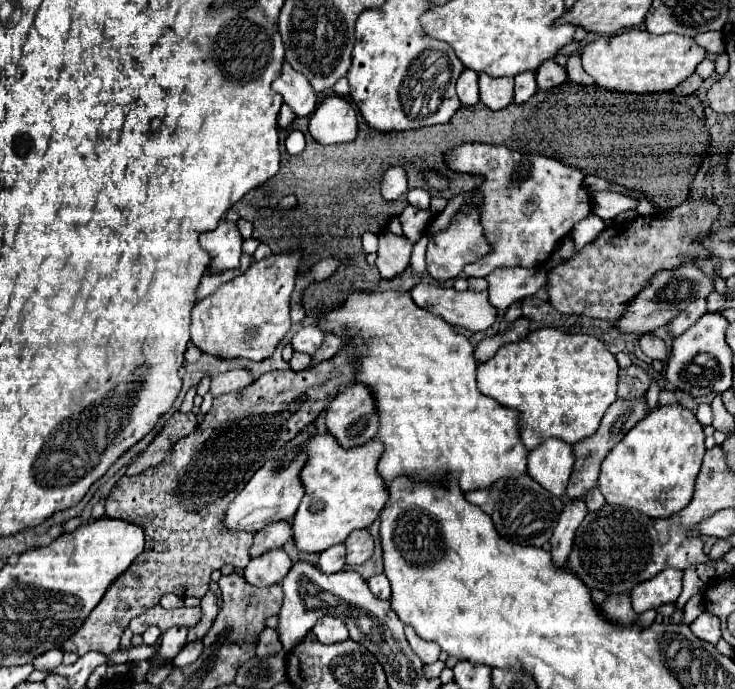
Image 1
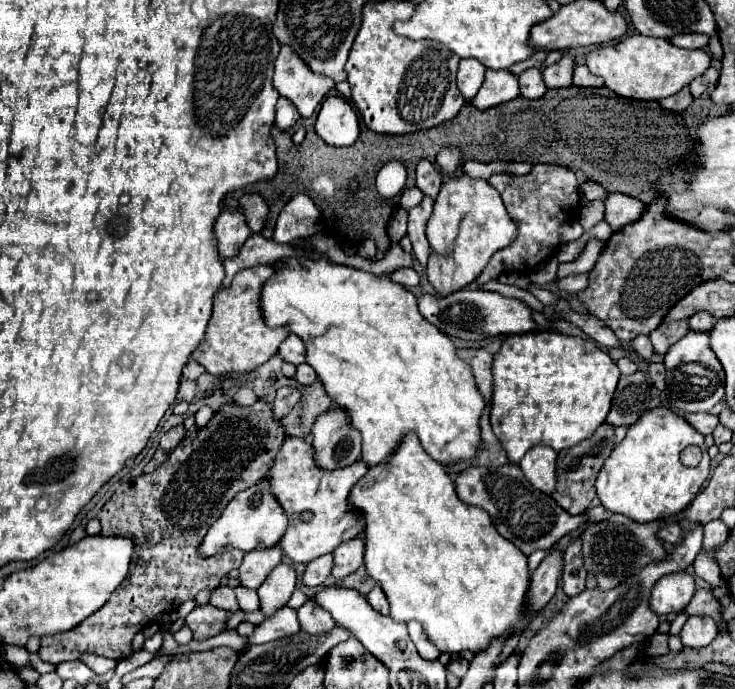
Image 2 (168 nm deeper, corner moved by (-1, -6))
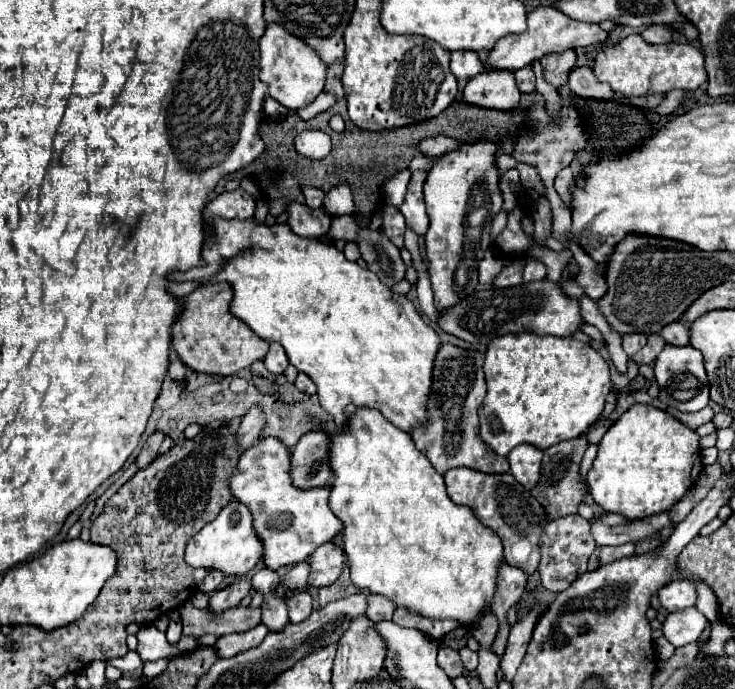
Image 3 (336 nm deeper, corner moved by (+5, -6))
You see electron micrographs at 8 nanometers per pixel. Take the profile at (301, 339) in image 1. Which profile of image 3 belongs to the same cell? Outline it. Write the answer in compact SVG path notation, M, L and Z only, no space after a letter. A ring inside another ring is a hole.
M278 342L270 344L270 350L268 350L266 358L264 358L264 364L274 374L282 374L288 368L288 356L286 356L282 344L278 344Z

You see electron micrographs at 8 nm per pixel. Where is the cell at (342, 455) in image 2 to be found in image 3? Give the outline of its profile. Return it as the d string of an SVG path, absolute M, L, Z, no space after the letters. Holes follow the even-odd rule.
M322 430L306 432L292 450L292 480L298 488L328 486L330 470L330 434Z

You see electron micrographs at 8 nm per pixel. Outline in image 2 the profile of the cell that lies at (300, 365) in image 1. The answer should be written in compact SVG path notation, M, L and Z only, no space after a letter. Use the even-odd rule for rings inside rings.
M300 364L300 366L298 366L298 372L296 372L296 380L298 380L302 386L312 386L312 384L316 382L316 372L312 370L312 366Z

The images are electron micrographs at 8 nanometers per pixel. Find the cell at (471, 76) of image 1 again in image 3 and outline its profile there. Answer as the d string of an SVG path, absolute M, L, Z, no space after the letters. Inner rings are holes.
M452 52L452 60L450 60L450 70L456 78L474 78L476 74L482 72L482 64L478 60L476 52Z

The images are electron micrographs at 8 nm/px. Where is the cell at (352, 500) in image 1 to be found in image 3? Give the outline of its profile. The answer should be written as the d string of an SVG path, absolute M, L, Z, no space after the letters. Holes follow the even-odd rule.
M264 438L256 446L248 448L246 454L242 454L242 460L238 462L238 470L234 472L230 484L232 484L234 498L246 504L250 512L254 514L254 524L256 524L254 528L258 536L262 536L262 542L264 542L264 562L272 570L308 560L308 556L312 556L312 552L318 546L332 542L334 536L342 532L342 522L334 516L334 512L328 506L330 486L308 488L308 490L296 488L290 478L290 452L286 444L282 444L282 440L278 438Z

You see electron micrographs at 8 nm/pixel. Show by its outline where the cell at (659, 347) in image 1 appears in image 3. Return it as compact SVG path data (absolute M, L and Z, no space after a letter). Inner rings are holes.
M626 334L626 336L622 336L622 348L628 356L634 356L644 346L646 346L646 336L644 334Z

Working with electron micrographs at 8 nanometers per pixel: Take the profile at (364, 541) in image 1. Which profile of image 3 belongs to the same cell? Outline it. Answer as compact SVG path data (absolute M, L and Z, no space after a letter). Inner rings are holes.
M328 542L324 546L320 546L310 558L308 558L312 572L310 572L310 586L322 588L322 586L330 586L332 582L338 580L338 576L342 574L344 566L346 566L346 552L342 546Z

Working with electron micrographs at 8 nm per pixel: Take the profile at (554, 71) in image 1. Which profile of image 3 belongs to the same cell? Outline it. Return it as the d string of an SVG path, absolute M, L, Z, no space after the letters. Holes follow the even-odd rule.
M564 50L564 52L558 52L558 54L546 54L540 60L540 64L544 68L546 82L560 88L568 82L568 74L576 66L576 52L574 50Z

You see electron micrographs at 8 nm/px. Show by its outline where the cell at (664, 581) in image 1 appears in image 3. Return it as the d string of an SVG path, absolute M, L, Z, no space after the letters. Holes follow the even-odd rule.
M674 580L658 590L658 600L668 612L678 612L696 604L696 590L688 580Z

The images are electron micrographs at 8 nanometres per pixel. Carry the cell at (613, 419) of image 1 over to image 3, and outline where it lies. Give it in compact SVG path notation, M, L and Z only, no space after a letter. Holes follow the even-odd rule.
M582 434L574 440L566 440L560 444L554 444L552 448L544 450L544 460L542 460L542 474L540 474L540 482L536 484L536 488L532 490L532 496L546 508L548 516L552 520L562 518L562 516L570 516L578 510L580 502L584 502L586 496L586 486L582 482L582 474L580 474L580 462L582 456L588 448L588 438Z

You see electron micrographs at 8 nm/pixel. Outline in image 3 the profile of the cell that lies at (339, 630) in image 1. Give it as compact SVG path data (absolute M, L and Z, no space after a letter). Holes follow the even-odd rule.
M298 592L294 594L292 598L288 598L288 612L290 612L290 622L292 624L298 624L298 622L304 622L312 610L314 610L314 600L308 592Z

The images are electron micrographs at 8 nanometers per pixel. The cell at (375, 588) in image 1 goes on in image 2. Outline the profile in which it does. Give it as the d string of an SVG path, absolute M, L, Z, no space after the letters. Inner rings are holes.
M374 586L374 588L370 590L370 594L368 594L368 604L370 604L376 612L380 612L380 614L388 614L388 600L386 600L386 596L384 596L384 592L382 592L380 586Z

